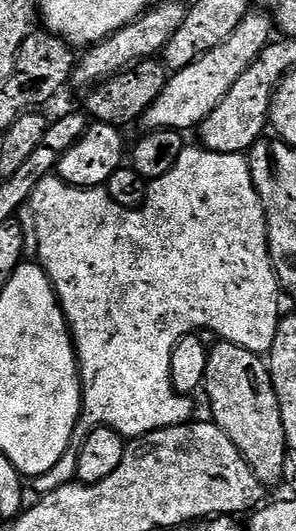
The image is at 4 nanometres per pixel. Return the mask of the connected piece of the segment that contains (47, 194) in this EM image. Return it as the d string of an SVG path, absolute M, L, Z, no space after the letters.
M201 146L183 147L180 158L176 158L176 166L172 166L168 174L149 181L146 203L141 208L116 206L116 202L112 202L110 195L103 189L73 188L65 184L63 180L59 180L57 175L51 174L44 177L36 186L36 190L30 196L29 208L35 216L36 234L39 236L37 259L42 269L48 274L54 292L58 295L58 304L62 308L62 313L66 315L70 335L74 337L74 348L78 352L78 371L82 374L82 419L78 421L76 430L70 439L71 448L66 451L64 458L60 458L60 462L56 462L56 466L52 466L52 470L48 470L48 474L35 476L32 480L35 493L45 494L75 479L78 449L84 446L84 438L88 438L93 428L99 426L111 428L124 438L137 438L147 436L149 432L185 424L195 415L193 414L193 399L190 396L179 396L172 386L170 377L172 350L176 342L180 342L185 336L191 335L195 330L202 330L198 328L207 328L208 331L215 332L222 340L231 340L233 344L239 344L259 354L269 353L272 342L276 338L276 326L280 316L280 311L278 312L280 285L270 261L270 243L266 237L266 215L260 198L256 194L256 186L252 182L250 161L242 154L209 152Z

